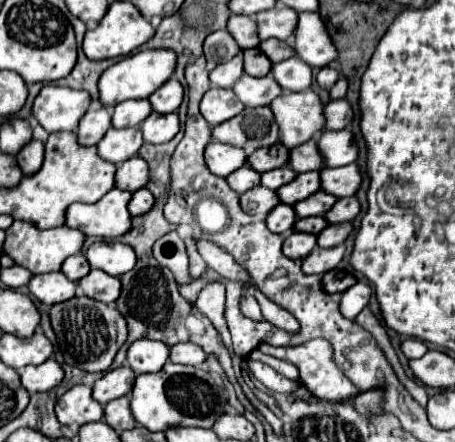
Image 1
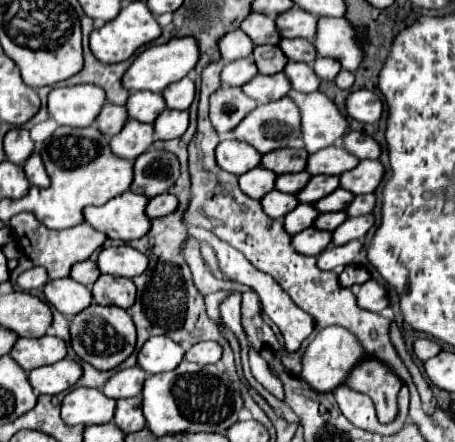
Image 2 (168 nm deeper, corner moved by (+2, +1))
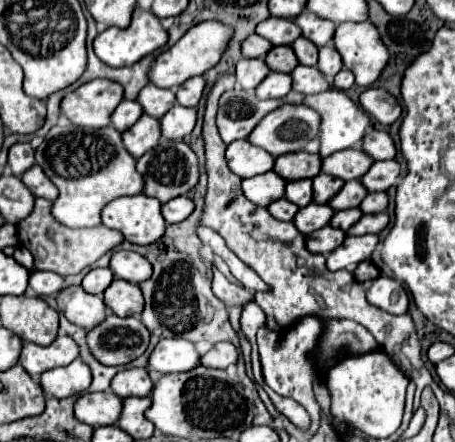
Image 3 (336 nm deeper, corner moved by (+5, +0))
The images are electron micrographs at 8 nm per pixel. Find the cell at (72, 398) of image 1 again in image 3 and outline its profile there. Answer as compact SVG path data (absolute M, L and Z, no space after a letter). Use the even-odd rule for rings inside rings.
M110 391L80 395L74 403L74 417L86 425L114 425L122 411L122 399Z

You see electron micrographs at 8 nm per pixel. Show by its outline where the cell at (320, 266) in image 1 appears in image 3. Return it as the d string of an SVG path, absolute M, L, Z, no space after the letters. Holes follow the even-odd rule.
M362 235L362 237L346 237L344 243L328 253L326 267L330 271L346 269L353 272L360 261L368 259L378 243L378 235Z

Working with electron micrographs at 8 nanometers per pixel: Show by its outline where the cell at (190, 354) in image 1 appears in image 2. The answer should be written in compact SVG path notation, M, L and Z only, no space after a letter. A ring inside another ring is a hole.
M197 342L191 350L187 350L185 360L197 364L217 364L221 360L223 348L219 342Z

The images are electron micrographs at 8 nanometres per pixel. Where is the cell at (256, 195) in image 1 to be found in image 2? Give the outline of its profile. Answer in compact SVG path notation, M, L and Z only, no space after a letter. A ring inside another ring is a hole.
M277 190L265 194L263 200L261 200L261 206L263 206L265 214L271 216L271 218L283 218L297 204L299 204L299 200L295 196L289 196L289 194L283 194L283 192L277 192Z

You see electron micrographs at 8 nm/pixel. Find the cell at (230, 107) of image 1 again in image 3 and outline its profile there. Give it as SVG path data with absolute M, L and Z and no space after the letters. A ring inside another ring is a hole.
M238 87L222 93L216 115L216 127L222 141L230 143L236 139L246 139L250 129L254 129L254 125L258 125L258 121L280 103L302 103L302 95L290 91L286 99L262 101L254 93Z

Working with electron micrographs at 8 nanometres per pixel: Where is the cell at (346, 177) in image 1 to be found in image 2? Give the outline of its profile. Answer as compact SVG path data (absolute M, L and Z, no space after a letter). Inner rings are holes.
M361 160L357 168L341 174L341 188L353 194L373 194L383 180L385 168L379 160Z

